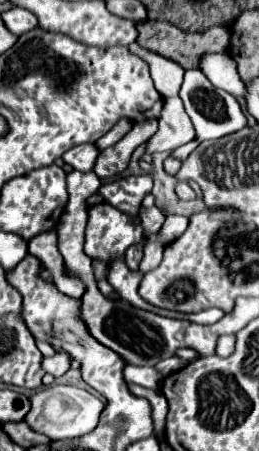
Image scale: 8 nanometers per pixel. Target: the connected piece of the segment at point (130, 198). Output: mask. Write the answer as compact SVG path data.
M127 175L127 177L121 177L117 181L111 181L111 183L103 183L97 191L97 195L113 205L115 209L127 213L127 215L133 215L141 209L141 203L143 199L151 193L151 187L153 187L153 181L151 181L151 175Z

